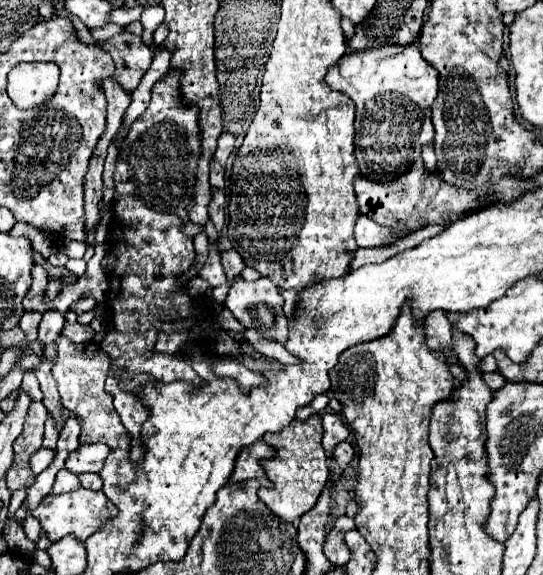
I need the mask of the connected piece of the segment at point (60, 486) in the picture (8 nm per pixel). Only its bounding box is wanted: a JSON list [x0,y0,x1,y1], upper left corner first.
[52,468,82,494]

